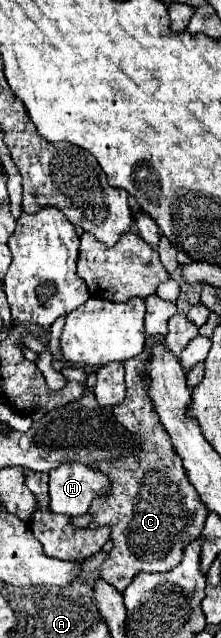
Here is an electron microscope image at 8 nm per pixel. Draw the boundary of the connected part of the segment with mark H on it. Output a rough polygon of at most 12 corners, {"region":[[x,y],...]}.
{"region":[[62,464],[48,476],[50,510],[82,516],[110,488],[86,464]]}

